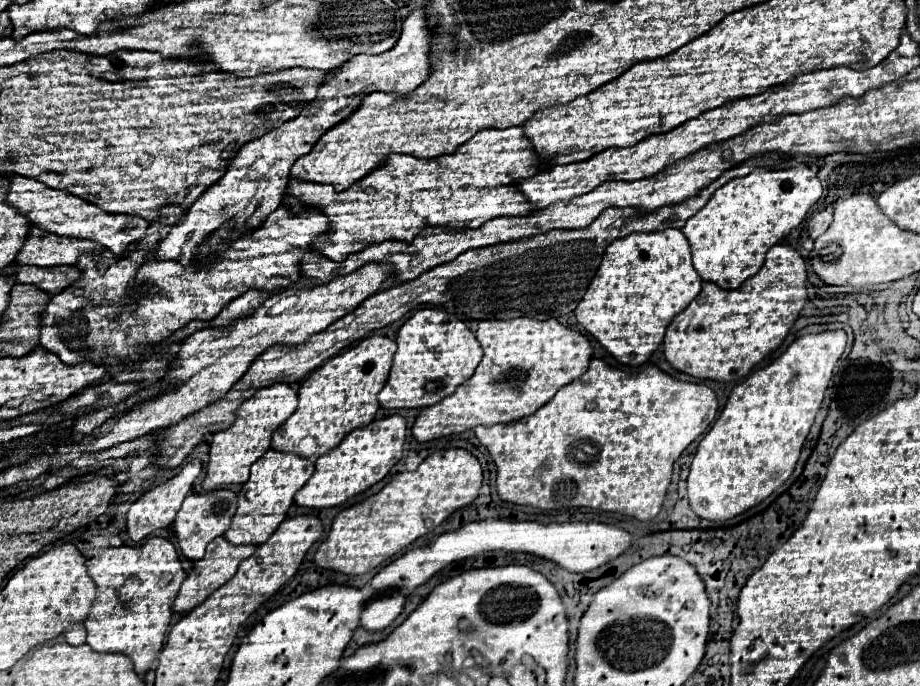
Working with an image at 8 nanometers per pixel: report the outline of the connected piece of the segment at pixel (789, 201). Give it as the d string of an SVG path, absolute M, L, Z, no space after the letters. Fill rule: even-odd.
M798 164L780 170L754 168L748 176L730 180L728 184L718 188L708 200L708 204L698 214L694 214L682 228L684 236L690 240L692 246L694 268L698 270L702 280L714 282L724 290L740 288L742 282L752 278L762 268L766 252L782 238L786 238L792 228L798 228L802 224L808 210L820 200L820 196L822 196L822 186L816 176L816 168L808 168L808 164Z

